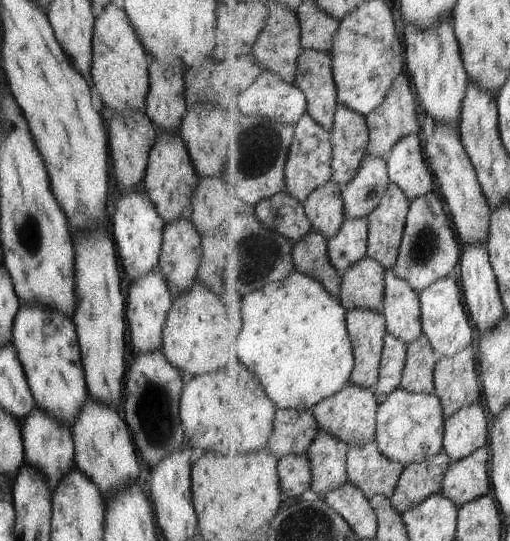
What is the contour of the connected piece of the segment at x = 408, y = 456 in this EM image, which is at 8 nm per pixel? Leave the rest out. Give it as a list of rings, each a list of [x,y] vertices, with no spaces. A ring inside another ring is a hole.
[[[399,388],[389,399],[380,404],[377,416],[376,442],[379,449],[395,462],[401,462],[405,467],[411,464],[419,465],[429,458],[444,451],[444,432],[446,419],[443,413],[442,401],[435,395],[414,394]]]

